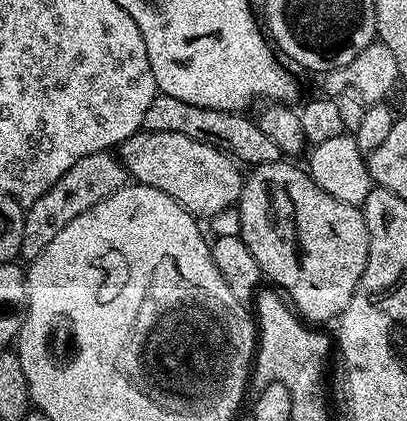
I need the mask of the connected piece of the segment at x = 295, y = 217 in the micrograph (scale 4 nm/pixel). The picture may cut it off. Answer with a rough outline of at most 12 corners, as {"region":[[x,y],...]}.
{"region":[[292,162],[245,177],[239,235],[309,323],[339,319],[366,220]]}

